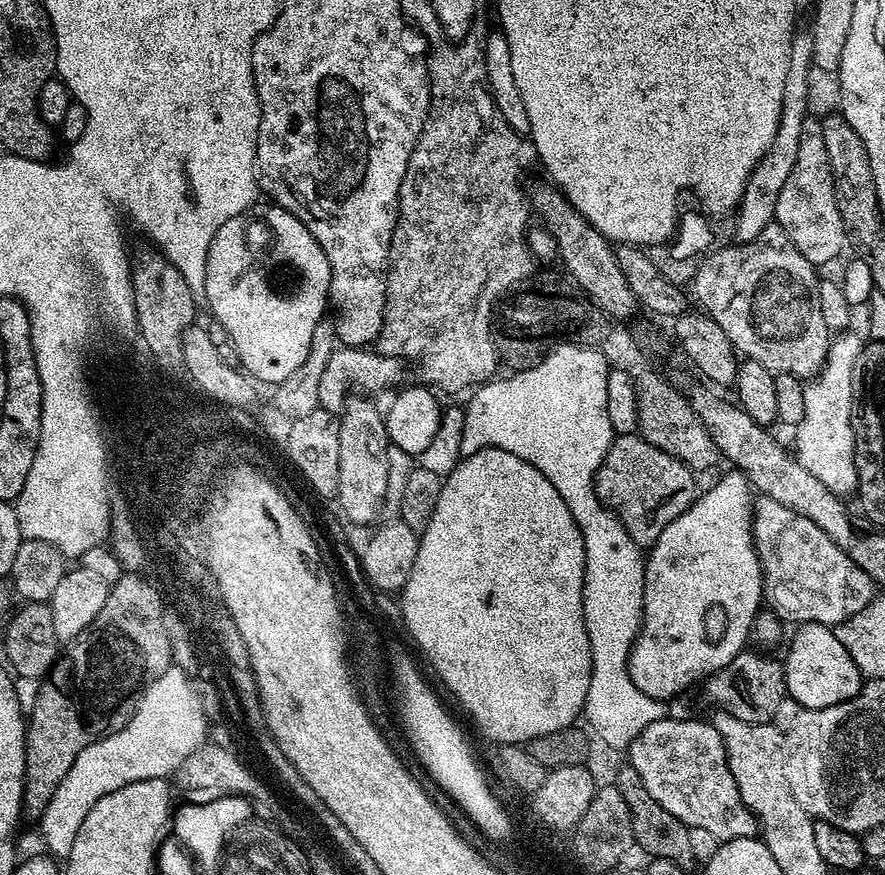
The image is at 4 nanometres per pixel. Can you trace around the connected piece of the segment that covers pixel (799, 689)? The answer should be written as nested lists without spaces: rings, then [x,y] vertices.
[[[810,622],[799,625],[793,632],[796,633],[788,644],[788,653],[782,656],[784,687],[801,709],[836,706],[858,694],[862,683],[860,668],[829,625]]]

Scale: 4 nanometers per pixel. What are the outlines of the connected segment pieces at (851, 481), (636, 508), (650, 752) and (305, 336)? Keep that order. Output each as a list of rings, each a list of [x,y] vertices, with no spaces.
[[[844,330],[839,333],[840,336],[831,341],[828,345],[828,357],[824,359],[824,367],[820,369],[819,374],[811,377],[804,384],[804,417],[800,424],[795,425],[796,448],[794,455],[796,461],[826,490],[830,490],[834,495],[841,498],[848,498],[848,495],[855,493],[858,488],[858,470],[856,469],[856,455],[854,454],[854,430],[852,429],[852,383],[854,382],[854,362],[858,354],[863,350],[865,341],[860,340],[860,336],[853,330]]]
[[[636,432],[625,436],[617,435],[610,450],[596,472],[596,493],[598,498],[626,526],[630,538],[641,546],[651,546],[656,539],[691,506],[698,495],[697,473],[687,468],[678,458],[650,446],[644,437]]]
[[[665,718],[654,722],[634,738],[626,756],[632,759],[630,766],[638,770],[642,786],[650,790],[650,798],[689,828],[705,829],[720,842],[757,835],[758,821],[744,807],[734,774],[730,774],[722,738],[707,719]]]
[[[272,202],[262,204],[230,218],[230,222],[224,223],[218,234],[214,234],[206,262],[202,296],[208,299],[214,320],[230,334],[239,367],[253,381],[275,386],[286,382],[286,378],[302,366],[310,350],[310,338],[314,338],[314,326],[325,319],[324,307],[327,309],[330,304],[330,262],[314,234],[310,234],[310,230],[306,230],[304,223],[294,218],[294,214]]]

